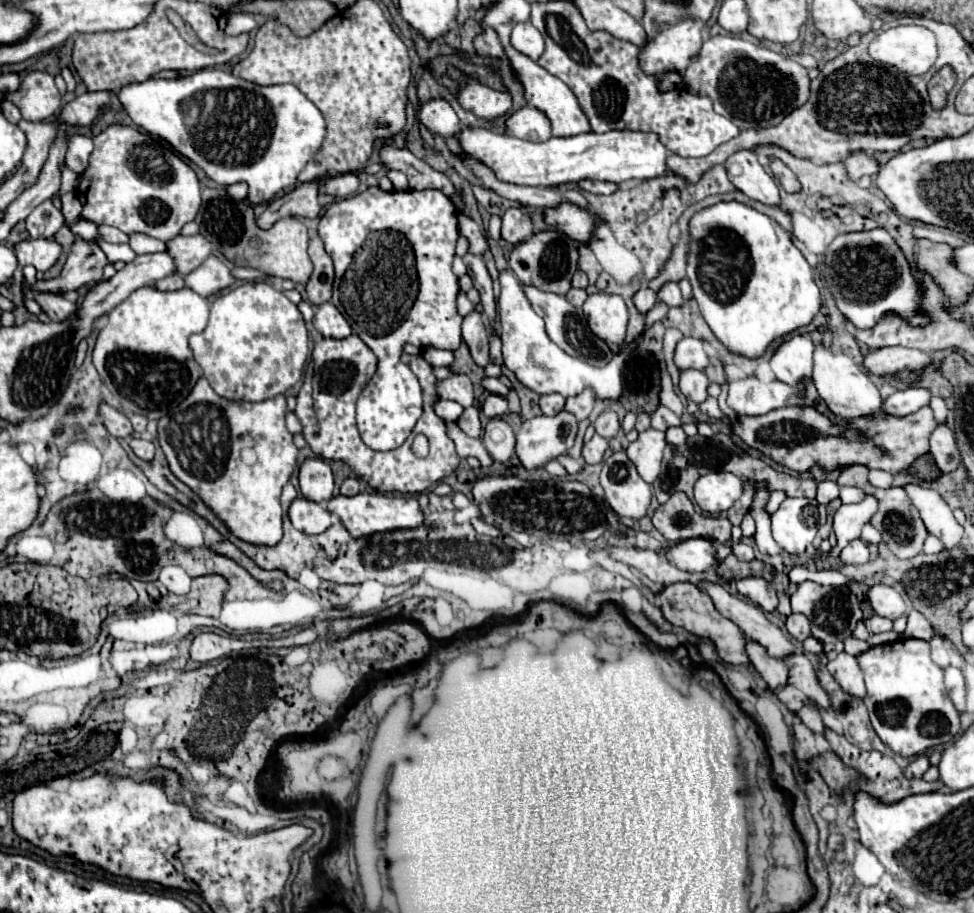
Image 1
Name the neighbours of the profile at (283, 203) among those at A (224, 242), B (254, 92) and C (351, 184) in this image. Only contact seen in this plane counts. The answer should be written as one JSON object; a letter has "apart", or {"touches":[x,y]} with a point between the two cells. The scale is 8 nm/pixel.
{"A":{"touches":[275,222]},"B":{"touches":[282,193]},"C":{"touches":[323,184]}}

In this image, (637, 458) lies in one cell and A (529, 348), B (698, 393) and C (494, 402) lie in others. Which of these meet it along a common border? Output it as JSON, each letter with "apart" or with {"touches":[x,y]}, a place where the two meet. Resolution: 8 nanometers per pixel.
{"A":"apart","B":"apart","C":"apart"}

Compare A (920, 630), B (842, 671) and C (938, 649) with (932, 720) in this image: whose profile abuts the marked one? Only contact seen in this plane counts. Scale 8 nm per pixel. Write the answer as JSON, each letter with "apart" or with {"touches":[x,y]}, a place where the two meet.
{"A":{"touches":[916,637]},"B":{"touches":[863,675]},"C":{"touches":[931,656]}}

